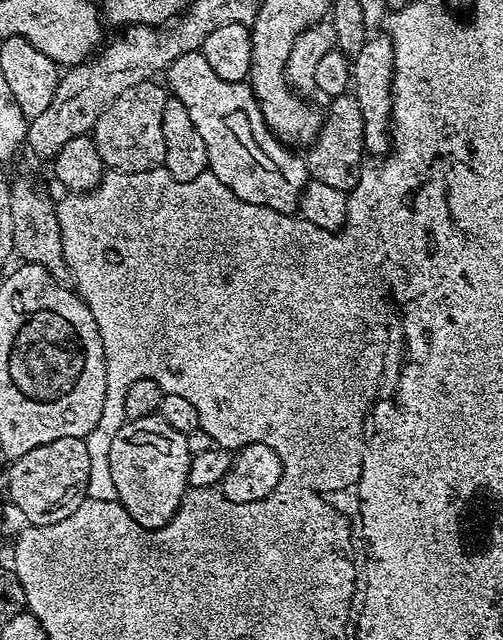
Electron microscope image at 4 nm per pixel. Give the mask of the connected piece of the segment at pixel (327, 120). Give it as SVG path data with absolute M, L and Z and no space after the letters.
M355 95L331 97L332 104L322 116L320 135L307 149L308 174L313 180L326 182L326 186L335 186L343 192L351 192L360 180L358 169L361 167L360 155L365 155L364 147L364 118L360 115L360 104Z

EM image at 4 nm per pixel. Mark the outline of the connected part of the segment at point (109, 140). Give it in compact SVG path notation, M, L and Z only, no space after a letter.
M155 79L143 80L140 84L130 86L112 104L107 105L96 117L96 127L91 129L90 136L96 139L95 155L99 156L105 169L117 172L148 172L159 168L166 158L166 138L162 138L162 106L170 98L163 83Z

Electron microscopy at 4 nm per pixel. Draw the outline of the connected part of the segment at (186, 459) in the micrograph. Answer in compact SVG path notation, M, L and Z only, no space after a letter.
M158 414L125 421L110 446L110 473L117 492L117 503L132 520L146 529L160 529L171 522L188 490L189 466L192 455L188 450L186 434L174 430Z

